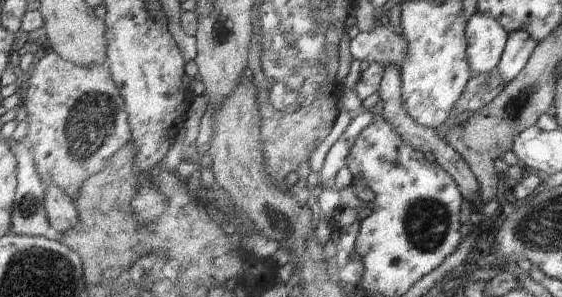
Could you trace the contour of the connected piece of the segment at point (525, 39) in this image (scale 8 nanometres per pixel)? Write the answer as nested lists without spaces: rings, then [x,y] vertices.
[[[517,30],[508,34],[505,49],[498,63],[498,74],[502,82],[509,83],[525,67],[539,41],[526,31]]]

